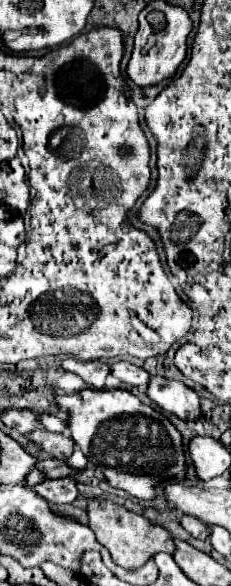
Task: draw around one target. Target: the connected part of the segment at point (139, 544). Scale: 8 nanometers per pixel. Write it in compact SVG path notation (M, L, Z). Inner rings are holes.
M89 498L87 516L89 516L89 528L95 532L97 540L109 550L113 562L121 568L135 570L147 564L147 560L151 560L159 552L167 554L175 552L175 540L167 528L163 528L161 524L153 524L149 518L139 516L111 500Z

